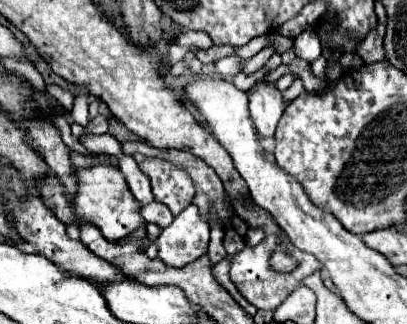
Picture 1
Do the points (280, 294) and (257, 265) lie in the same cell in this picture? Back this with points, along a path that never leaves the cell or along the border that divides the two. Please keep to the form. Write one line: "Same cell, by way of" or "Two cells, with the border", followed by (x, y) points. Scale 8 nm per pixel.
Same cell, by way of (270, 281)

